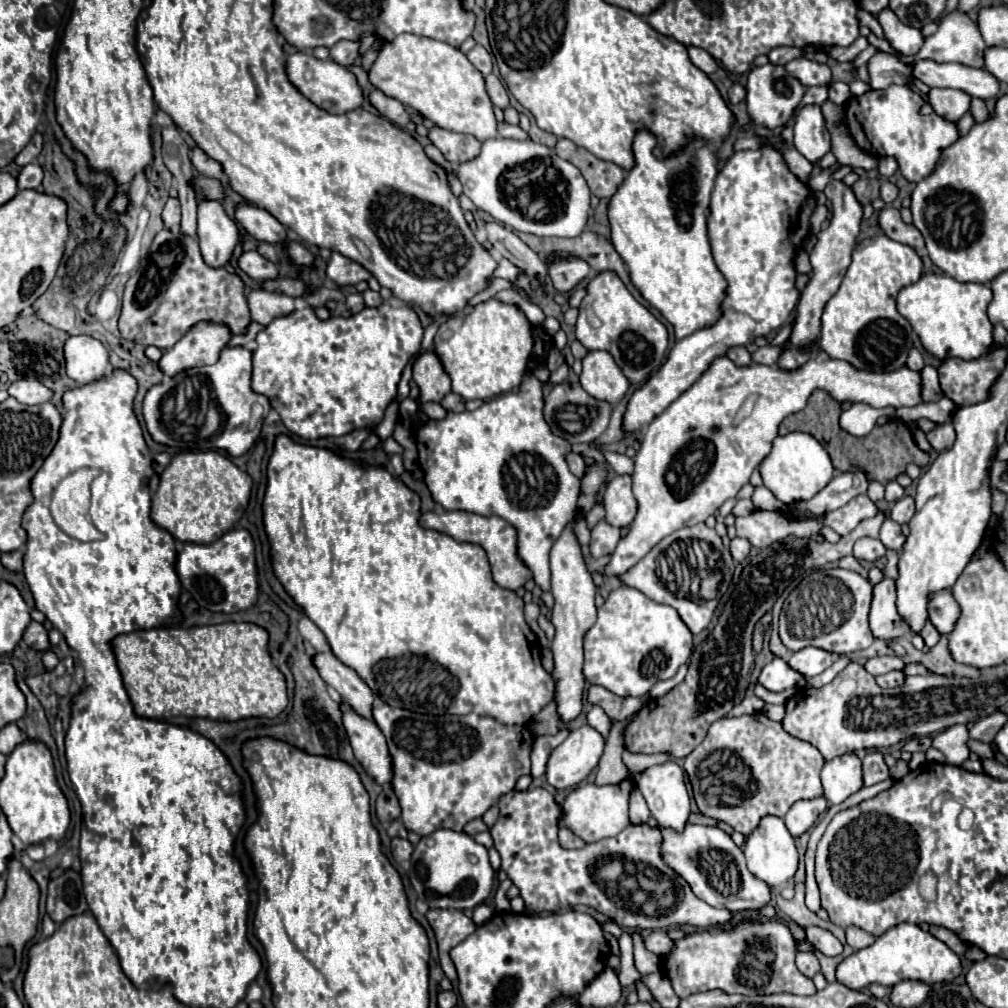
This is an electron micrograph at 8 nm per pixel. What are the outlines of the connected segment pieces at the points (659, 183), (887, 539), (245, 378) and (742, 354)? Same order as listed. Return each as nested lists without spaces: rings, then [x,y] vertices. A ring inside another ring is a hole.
[[[648,130],[636,134],[632,146],[636,164],[612,196],[608,218],[612,244],[626,262],[634,286],[674,326],[680,340],[716,324],[726,298],[726,280],[714,264],[704,214],[716,178],[716,154],[698,142],[672,158],[658,160],[652,154],[654,146],[656,138]],[[684,174],[692,184],[676,186],[674,178],[682,180]]]
[[[886,518],[884,524],[882,524],[882,528],[880,528],[880,540],[882,540],[882,544],[888,550],[900,552],[902,546],[904,546],[904,542],[906,542],[906,536],[902,534],[902,528],[894,520]]]
[[[238,346],[238,348],[224,348],[220,352],[218,362],[212,366],[190,368],[152,386],[146,392],[144,404],[142,404],[142,414],[152,440],[180,450],[226,450],[230,456],[246,454],[254,446],[260,434],[258,428],[248,430],[248,424],[252,418],[252,406],[260,404],[264,414],[270,412],[268,398],[264,398],[262,394],[256,394],[250,388],[250,378],[252,378],[252,354]]]
[[[736,346],[736,348],[728,350],[726,356],[728,356],[736,366],[750,366],[750,364],[752,364],[752,356],[750,356],[748,350],[742,348],[742,346]]]

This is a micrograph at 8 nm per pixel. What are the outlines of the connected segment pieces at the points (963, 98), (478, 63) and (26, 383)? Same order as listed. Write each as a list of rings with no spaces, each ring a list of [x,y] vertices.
[[[932,88],[928,102],[934,112],[948,122],[958,122],[970,110],[970,96],[952,88]]]
[[[476,44],[466,56],[468,56],[468,60],[470,60],[484,76],[488,76],[488,74],[492,72],[492,58],[490,58],[490,54],[486,52],[484,46]]]
[[[16,380],[8,386],[8,394],[22,404],[44,404],[52,400],[52,390],[38,380]]]

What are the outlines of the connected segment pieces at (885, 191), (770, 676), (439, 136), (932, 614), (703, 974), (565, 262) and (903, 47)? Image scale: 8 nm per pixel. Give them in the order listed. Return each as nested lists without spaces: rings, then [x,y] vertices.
[[[884,180],[884,184],[882,184],[882,188],[880,188],[880,196],[882,196],[882,200],[886,202],[886,204],[892,204],[894,200],[896,200],[896,196],[898,196],[898,186],[894,186],[892,182],[888,182],[888,180]]]
[[[774,658],[770,664],[766,664],[758,682],[772,692],[782,692],[788,688],[804,688],[808,684],[806,678],[794,668],[790,668],[788,662],[784,662],[782,658]]]
[[[432,126],[428,128],[428,138],[454,166],[466,162],[468,158],[476,158],[476,154],[480,152],[480,142],[468,134],[456,134]]]
[[[940,590],[930,594],[928,618],[938,628],[940,634],[952,632],[952,622],[956,622],[956,614],[960,614],[960,608],[956,606],[956,600],[952,598],[950,590]]]
[[[744,922],[730,930],[706,930],[686,936],[676,942],[674,952],[664,958],[664,972],[680,996],[700,994],[708,990],[722,990],[726,994],[798,994],[812,996],[816,986],[810,978],[804,978],[794,964],[796,946],[786,924],[780,922]]]
[[[552,258],[548,262],[548,274],[554,282],[554,288],[560,292],[570,292],[580,280],[590,272],[590,266],[578,258]]]
[[[882,10],[882,14],[878,16],[878,22],[884,30],[884,38],[888,40],[888,44],[902,56],[914,56],[922,42],[924,36],[920,34],[920,30],[912,28],[912,26],[904,26],[894,14],[892,10]]]

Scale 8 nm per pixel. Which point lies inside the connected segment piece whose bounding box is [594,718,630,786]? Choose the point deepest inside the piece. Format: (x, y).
(611, 770)

